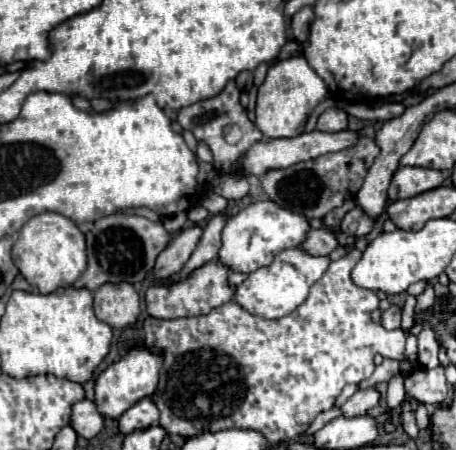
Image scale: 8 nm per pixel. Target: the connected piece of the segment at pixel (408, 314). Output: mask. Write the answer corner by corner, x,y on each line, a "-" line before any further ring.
408,297
404,303
404,313
402,313
402,329
410,331
414,325
414,305
416,305
416,297

